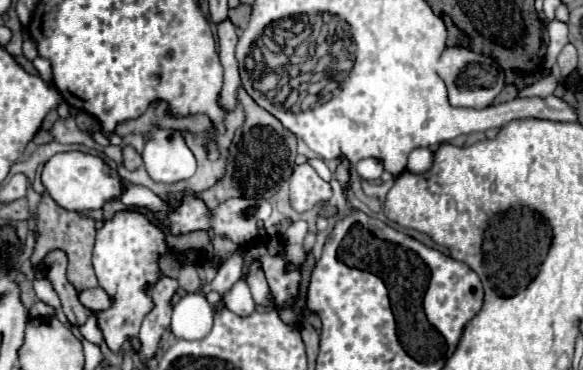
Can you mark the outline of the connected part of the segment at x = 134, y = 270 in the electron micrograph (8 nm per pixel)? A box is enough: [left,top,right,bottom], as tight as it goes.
[93,211,171,353]

